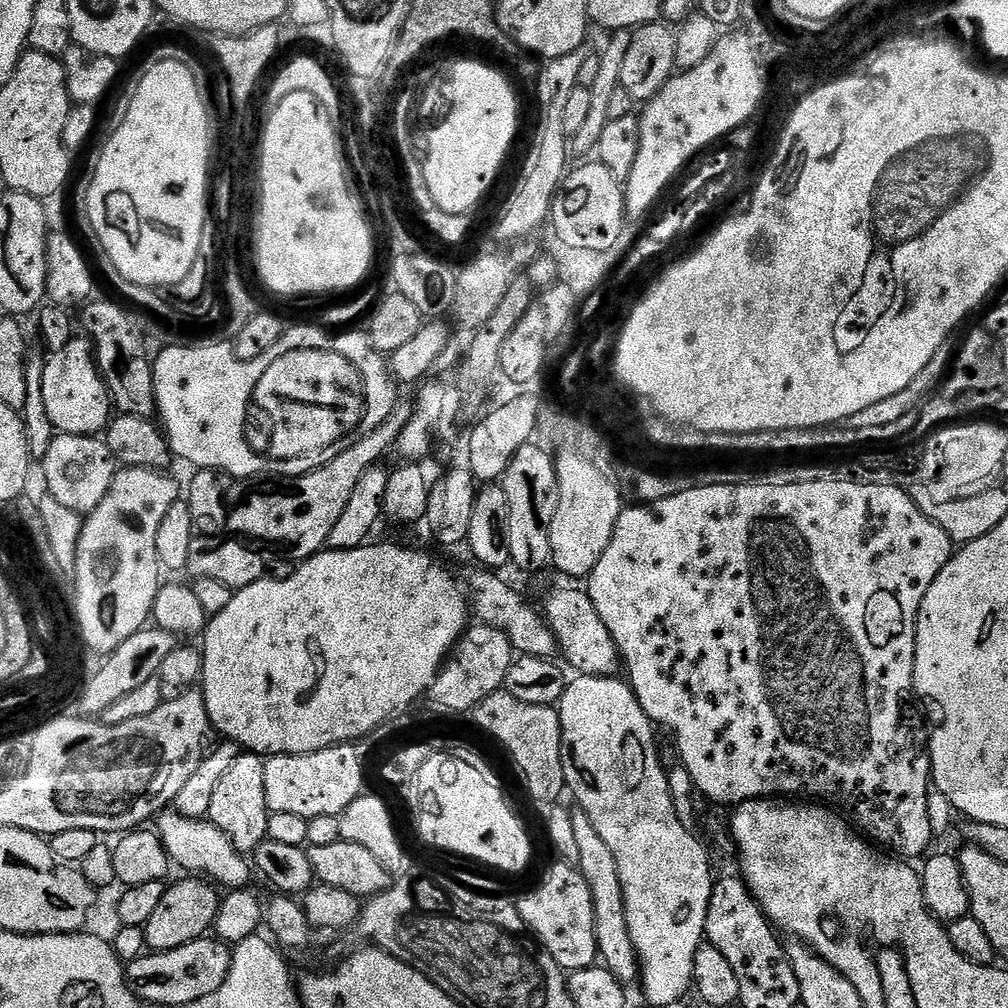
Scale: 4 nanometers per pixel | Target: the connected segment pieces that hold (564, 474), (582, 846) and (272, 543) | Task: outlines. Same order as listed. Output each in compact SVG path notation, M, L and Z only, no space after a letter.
M564 450L561 456L555 457L556 477L558 478L558 510L554 514L554 522L550 522L550 550L552 564L564 576L580 576L586 578L598 566L598 558L606 554L606 546L610 546L610 538L616 529L616 523L622 511L622 493L607 476L588 459L575 450Z
M573 811L572 821L574 830L578 834L580 859L578 867L582 878L586 878L586 886L590 886L590 894L594 902L594 934L599 963L612 972L620 984L635 985L640 979L640 959L630 938L630 928L626 926L626 902L622 894L622 878L618 874L618 862L614 862L614 854L610 854L610 846L602 842L598 830L594 830L586 813Z
M397 402L394 406L394 410L390 410L390 414L386 418L386 422L382 422L382 426L378 426L369 434L368 436L363 436L358 443L354 446L350 446L350 450L346 450L342 454L338 454L338 458L334 458L334 462L326 462L326 466L322 466L318 470L314 470L313 472L308 472L304 476L281 476L279 478L237 478L235 476L229 476L223 472L218 472L215 470L200 470L195 473L196 477L192 480L192 485L189 488L186 488L186 503L188 509L190 510L190 522L192 523L192 537L190 538L190 558L188 559L188 566L186 569L187 575L192 575L192 578L212 578L214 582L222 582L227 588L231 588L233 590L237 588L245 588L246 586L250 586L255 580L263 580L265 579L266 573L264 572L267 568L272 568L275 564L284 564L287 560L296 560L295 562L303 562L310 559L312 556L316 555L317 552L321 551L327 545L328 539L330 538L330 530L333 526L338 523L338 517L342 515L342 510L346 510L346 502L350 502L350 493L354 491L354 486L358 486L358 481L361 480L362 474L366 474L366 470L370 470L371 468L377 467L381 463L380 459L383 458L387 452L391 453L393 449L395 449L396 443L398 442L398 434L402 434L402 430L406 430L406 422L410 422L410 418L412 417L413 405L411 403L404 404L404 402Z

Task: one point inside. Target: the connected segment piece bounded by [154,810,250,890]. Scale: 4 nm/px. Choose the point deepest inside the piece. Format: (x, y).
(199, 848)

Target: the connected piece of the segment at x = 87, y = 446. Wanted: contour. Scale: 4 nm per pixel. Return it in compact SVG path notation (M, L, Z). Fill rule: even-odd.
M65 432L53 435L42 467L46 492L52 495L59 505L66 506L66 509L76 512L81 518L93 512L98 502L106 498L118 471L117 462L108 449L107 439L99 435L79 436Z

